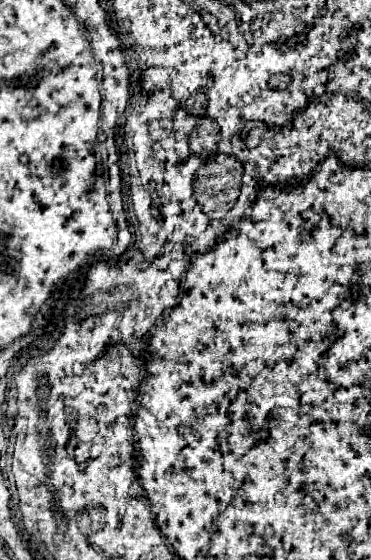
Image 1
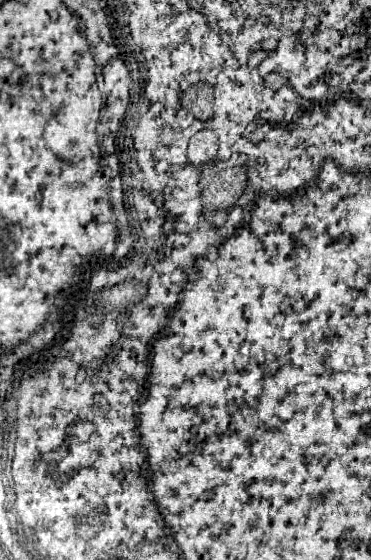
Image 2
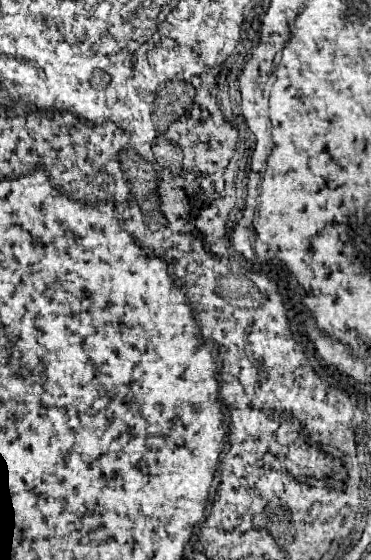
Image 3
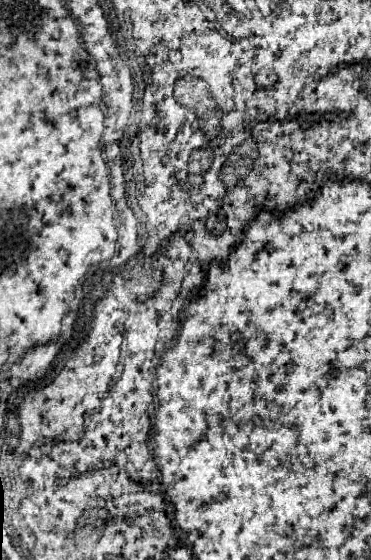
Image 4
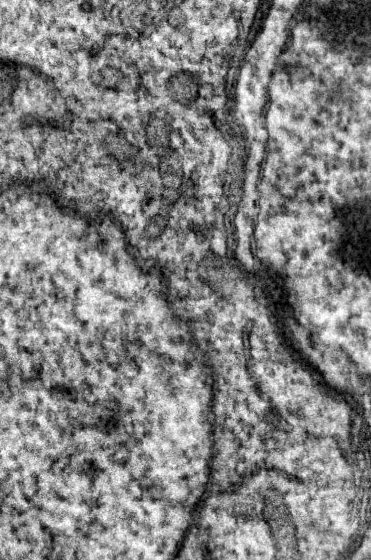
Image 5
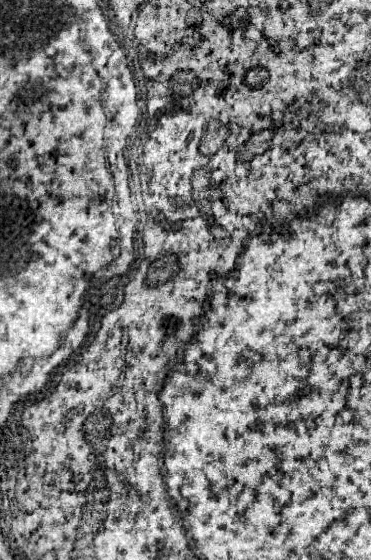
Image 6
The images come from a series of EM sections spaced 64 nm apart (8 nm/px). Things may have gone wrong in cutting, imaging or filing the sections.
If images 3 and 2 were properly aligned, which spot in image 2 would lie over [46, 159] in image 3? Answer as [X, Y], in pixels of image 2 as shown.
[324, 159]

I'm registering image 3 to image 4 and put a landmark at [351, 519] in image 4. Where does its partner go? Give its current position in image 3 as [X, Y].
[19, 519]

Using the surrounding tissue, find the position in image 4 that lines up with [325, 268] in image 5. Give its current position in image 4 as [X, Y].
[45, 268]

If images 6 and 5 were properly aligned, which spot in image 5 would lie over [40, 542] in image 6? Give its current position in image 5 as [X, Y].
[330, 542]

